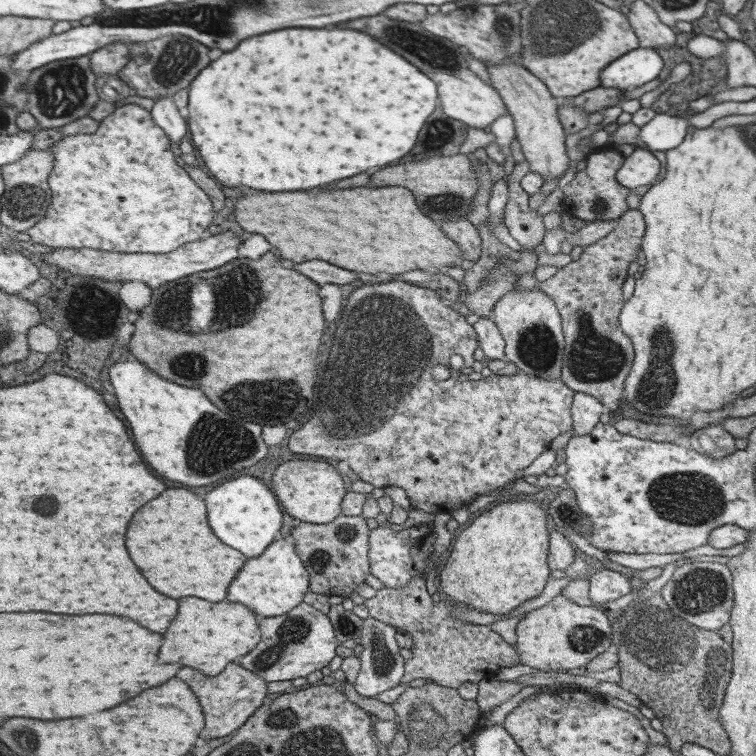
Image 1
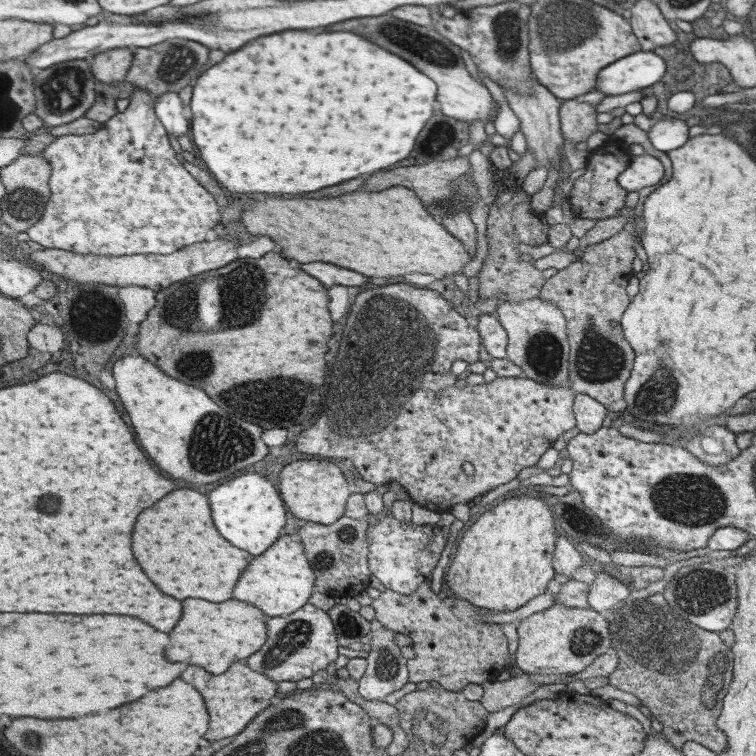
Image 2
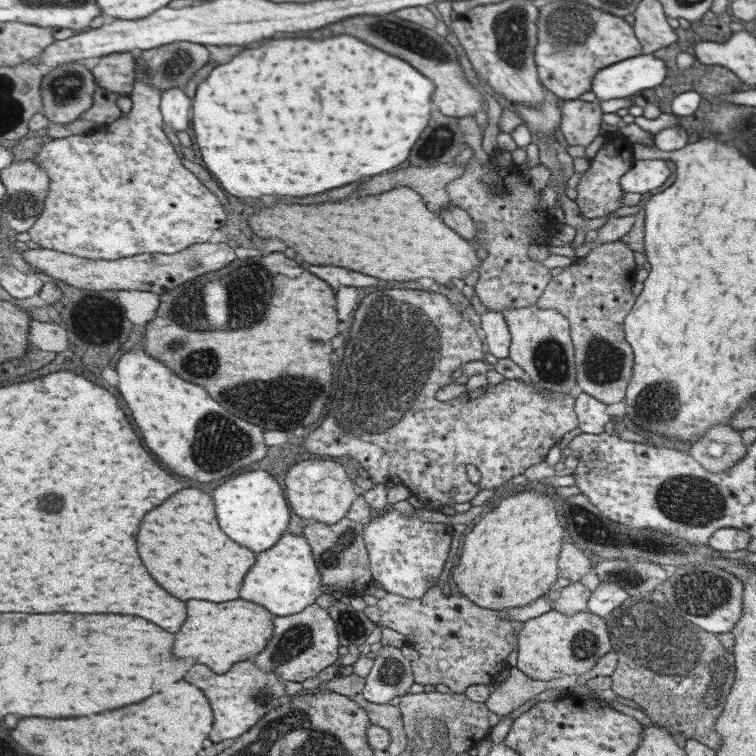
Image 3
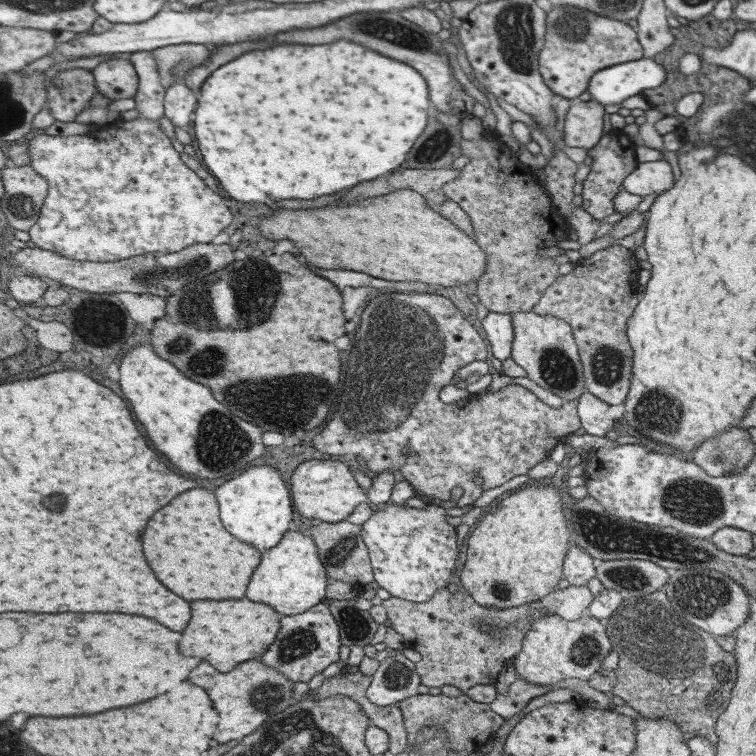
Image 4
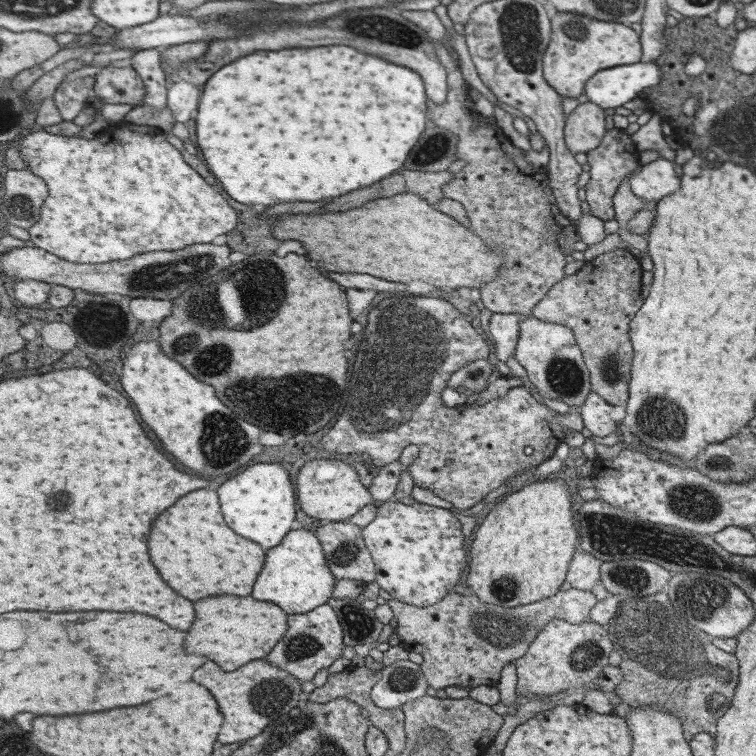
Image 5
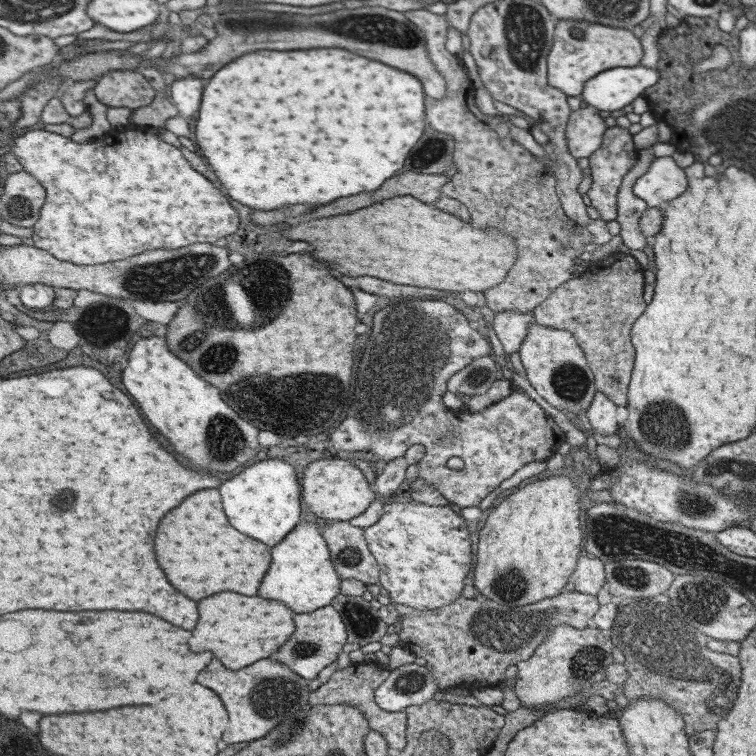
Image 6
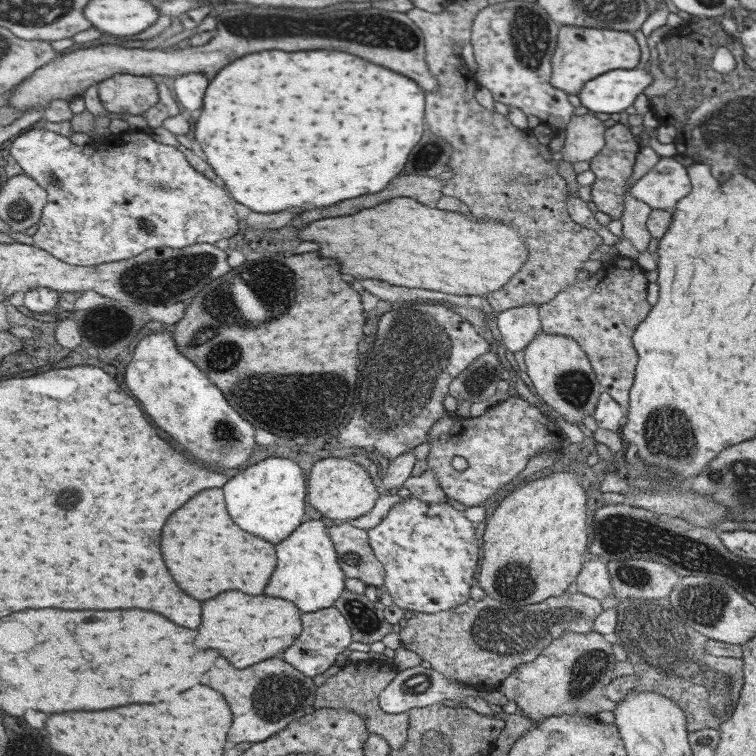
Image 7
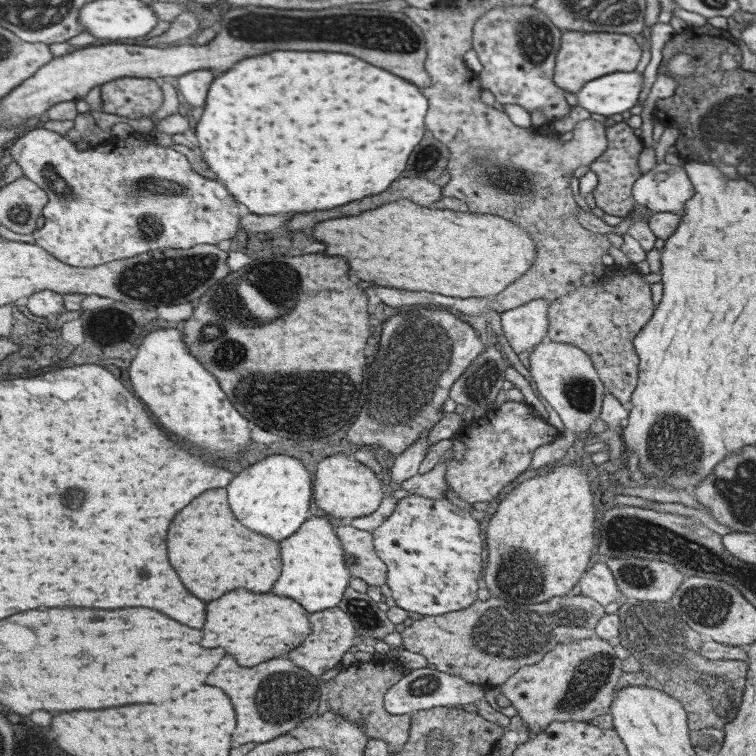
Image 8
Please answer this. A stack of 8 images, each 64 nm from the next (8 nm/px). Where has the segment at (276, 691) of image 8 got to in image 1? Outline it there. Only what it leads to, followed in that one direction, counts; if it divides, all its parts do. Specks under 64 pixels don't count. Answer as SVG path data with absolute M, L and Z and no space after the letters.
M237 662L229 664L221 676L203 676L193 668L183 668L177 678L185 680L193 692L197 692L197 700L201 700L201 708L205 708L205 740L232 735L261 707L265 698L265 680L255 672L249 672Z

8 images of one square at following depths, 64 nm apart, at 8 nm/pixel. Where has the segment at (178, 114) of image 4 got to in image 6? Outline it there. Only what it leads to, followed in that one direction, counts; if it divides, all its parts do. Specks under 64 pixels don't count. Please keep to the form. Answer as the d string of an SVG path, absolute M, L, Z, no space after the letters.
M193 76L189 78L176 78L170 86L170 101L176 106L178 114L187 119L193 116L199 108L201 98L201 82Z

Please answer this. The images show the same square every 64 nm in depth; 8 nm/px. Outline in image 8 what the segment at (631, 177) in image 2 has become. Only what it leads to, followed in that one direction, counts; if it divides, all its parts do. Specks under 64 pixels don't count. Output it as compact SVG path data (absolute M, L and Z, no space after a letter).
M661 161L635 181L631 194L637 204L647 207L650 212L680 213L685 208L685 202L688 202L695 194L695 190L683 166L666 164Z

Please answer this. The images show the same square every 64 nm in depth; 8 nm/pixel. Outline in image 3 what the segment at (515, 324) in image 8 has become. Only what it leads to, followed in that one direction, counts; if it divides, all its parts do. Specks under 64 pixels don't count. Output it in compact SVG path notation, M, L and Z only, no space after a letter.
M487 310L476 321L484 336L486 352L497 359L507 358L511 338L500 312Z

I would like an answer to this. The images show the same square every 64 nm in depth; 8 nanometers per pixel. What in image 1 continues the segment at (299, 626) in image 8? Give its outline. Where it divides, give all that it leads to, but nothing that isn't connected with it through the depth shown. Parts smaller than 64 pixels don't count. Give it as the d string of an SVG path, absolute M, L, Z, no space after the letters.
M183 598L177 624L173 624L169 632L165 632L161 660L165 660L165 664L181 662L183 666L191 666L199 672L205 672L205 676L215 676L223 670L225 664L235 662L235 658L251 652L253 647L261 642L261 638L260 617L243 608L241 604L211 604L207 600Z

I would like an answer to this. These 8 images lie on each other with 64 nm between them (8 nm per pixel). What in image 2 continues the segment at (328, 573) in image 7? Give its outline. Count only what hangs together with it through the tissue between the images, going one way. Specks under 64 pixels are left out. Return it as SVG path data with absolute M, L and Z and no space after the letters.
M295 534L281 536L268 551L253 558L249 572L245 572L245 576L241 576L241 584L237 584L237 596L233 596L233 600L253 604L255 608L261 608L267 617L291 615L300 610L316 586L316 574L300 543Z

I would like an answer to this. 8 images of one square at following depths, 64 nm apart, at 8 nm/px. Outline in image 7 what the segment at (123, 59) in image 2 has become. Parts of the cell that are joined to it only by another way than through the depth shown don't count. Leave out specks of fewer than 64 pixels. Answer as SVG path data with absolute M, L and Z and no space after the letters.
M117 74L100 82L98 88L109 112L141 115L159 102L157 81L151 76Z

